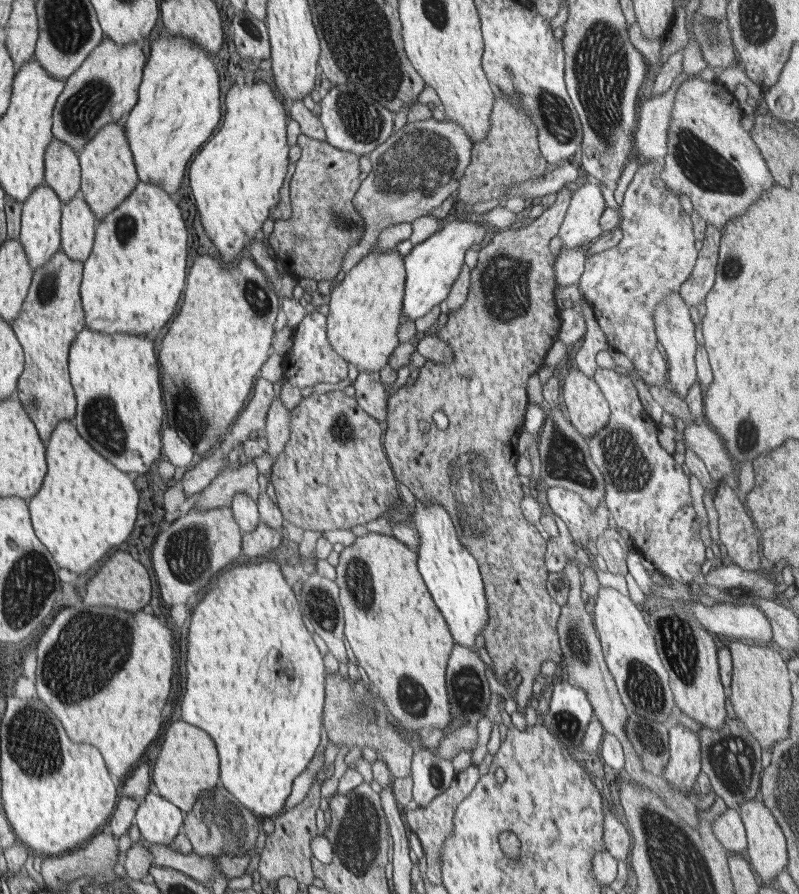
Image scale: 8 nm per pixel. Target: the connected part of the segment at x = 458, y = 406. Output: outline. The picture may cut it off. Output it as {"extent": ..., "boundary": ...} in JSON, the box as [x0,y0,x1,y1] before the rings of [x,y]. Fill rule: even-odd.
{"extent":[383,184,574,708],"boundary":[[[565,184],[565,187],[562,190],[556,192],[558,196],[554,201],[554,204],[550,206],[550,208],[544,210],[542,215],[535,218],[531,224],[527,225],[525,228],[516,225],[513,228],[501,231],[494,236],[488,245],[479,248],[477,265],[470,270],[471,281],[466,302],[457,310],[455,316],[448,319],[446,326],[440,328],[436,333],[436,336],[440,337],[442,341],[446,341],[446,343],[452,347],[454,360],[449,364],[436,364],[436,362],[432,362],[432,360],[427,360],[425,366],[420,368],[420,376],[418,376],[417,380],[407,382],[389,397],[387,414],[388,427],[384,434],[383,449],[385,450],[387,460],[398,484],[402,483],[404,486],[407,486],[417,500],[424,501],[427,497],[435,498],[437,502],[440,502],[441,506],[445,507],[453,519],[461,543],[475,556],[475,559],[479,564],[479,569],[483,581],[485,582],[487,601],[489,602],[488,616],[491,616],[492,614],[492,618],[489,619],[489,624],[487,624],[482,634],[485,638],[488,654],[494,662],[494,665],[491,668],[494,670],[499,680],[504,683],[506,674],[508,674],[512,668],[516,668],[518,673],[521,674],[522,681],[517,691],[513,693],[513,697],[515,700],[518,700],[518,706],[520,706],[520,708],[526,706],[528,698],[534,697],[534,694],[532,693],[532,684],[534,684],[536,676],[541,674],[540,665],[542,662],[545,660],[552,660],[555,664],[559,664],[563,660],[562,649],[559,643],[559,634],[557,631],[561,606],[558,606],[546,589],[546,580],[548,580],[549,573],[548,567],[545,563],[547,541],[542,537],[542,534],[540,534],[538,529],[536,529],[532,523],[529,523],[526,520],[526,517],[523,516],[521,509],[521,500],[524,497],[524,493],[522,492],[523,484],[520,482],[520,476],[518,476],[519,474],[516,470],[516,463],[518,462],[518,456],[520,454],[520,452],[517,451],[518,435],[521,430],[523,430],[526,408],[529,406],[529,400],[526,393],[528,379],[532,375],[538,373],[543,367],[544,359],[549,349],[556,341],[556,337],[558,337],[558,329],[560,329],[560,311],[562,308],[556,307],[556,302],[554,301],[554,289],[558,286],[556,282],[556,272],[554,272],[555,257],[554,254],[552,254],[552,249],[550,249],[550,240],[559,233],[559,228],[566,216],[573,190],[574,186],[568,186],[568,184]],[[435,412],[443,412],[448,417],[449,424],[447,429],[440,430],[434,428],[432,414]],[[420,420],[424,420],[424,422],[430,424],[430,431],[423,432],[418,429],[418,422],[420,422]]]}

